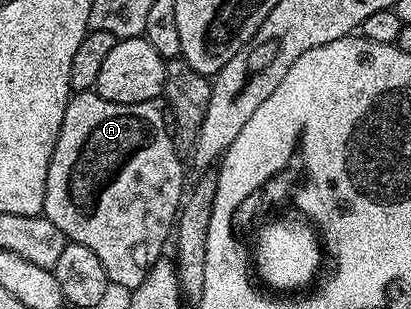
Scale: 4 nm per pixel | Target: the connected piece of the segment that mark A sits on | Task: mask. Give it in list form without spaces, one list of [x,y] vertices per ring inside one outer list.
[[[94,90],[91,92],[78,92],[75,93],[69,99],[68,105],[66,106],[66,114],[62,114],[62,130],[58,134],[58,142],[54,146],[54,154],[50,158],[50,166],[48,167],[48,173],[46,174],[46,198],[44,199],[44,211],[42,213],[50,222],[54,222],[54,226],[58,226],[58,230],[62,230],[62,234],[73,244],[85,244],[90,250],[94,250],[95,256],[98,258],[98,262],[102,262],[102,270],[106,270],[109,281],[113,285],[116,284],[120,288],[125,288],[125,290],[131,290],[140,285],[141,282],[146,278],[146,274],[152,265],[156,263],[157,260],[161,259],[162,253],[160,252],[164,248],[164,243],[169,243],[170,237],[174,232],[174,221],[176,219],[177,212],[180,211],[180,205],[186,195],[186,184],[184,188],[184,164],[185,161],[176,152],[176,147],[172,141],[172,132],[170,131],[169,121],[166,119],[166,112],[163,107],[157,101],[147,100],[146,102],[138,102],[137,104],[119,104],[118,102],[110,102],[106,98],[102,98]]]

